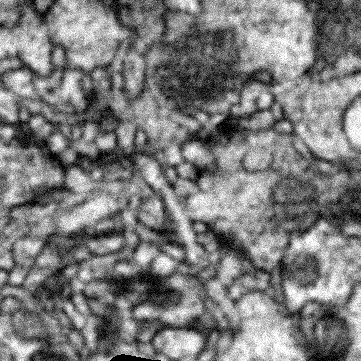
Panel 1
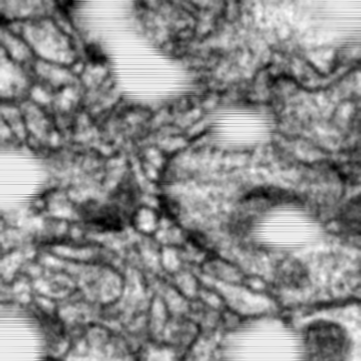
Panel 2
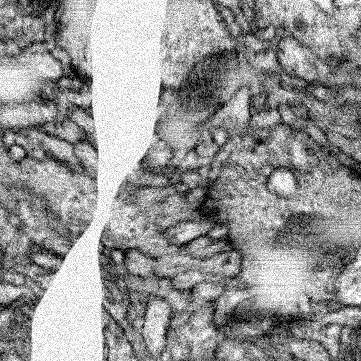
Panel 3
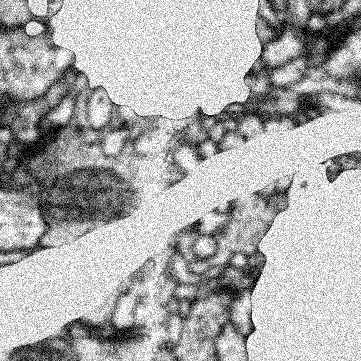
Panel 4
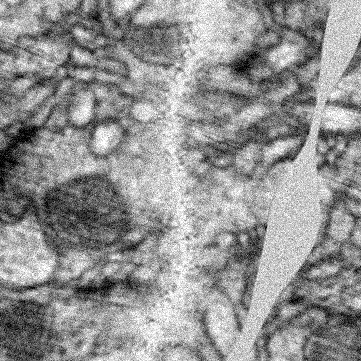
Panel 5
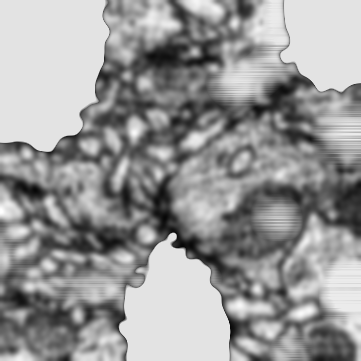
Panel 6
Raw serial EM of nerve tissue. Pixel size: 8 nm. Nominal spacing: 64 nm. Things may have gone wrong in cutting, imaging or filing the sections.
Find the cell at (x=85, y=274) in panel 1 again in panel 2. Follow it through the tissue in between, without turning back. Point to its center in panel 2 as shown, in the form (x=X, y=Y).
(x=38, y=272)

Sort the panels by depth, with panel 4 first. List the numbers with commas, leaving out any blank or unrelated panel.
4, 5, 3, 6, 2, 1

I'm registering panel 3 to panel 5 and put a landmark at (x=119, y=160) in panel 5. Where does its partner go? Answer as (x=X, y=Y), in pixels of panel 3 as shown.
(x=278, y=202)

